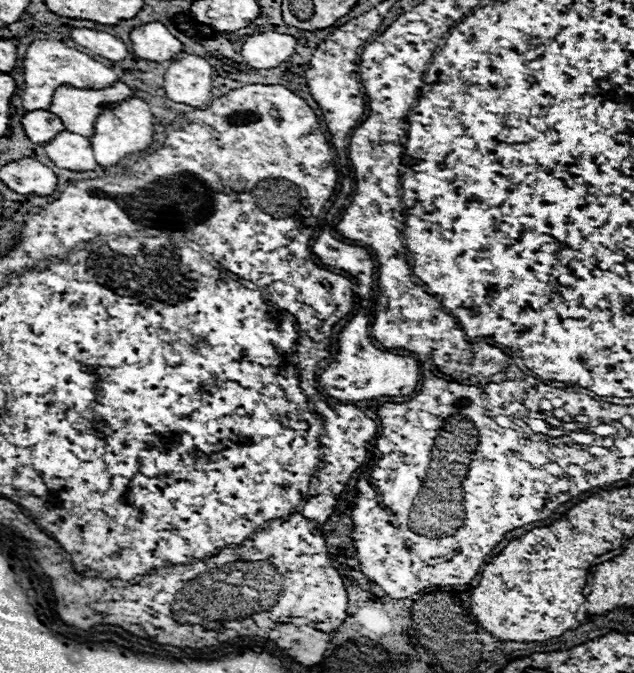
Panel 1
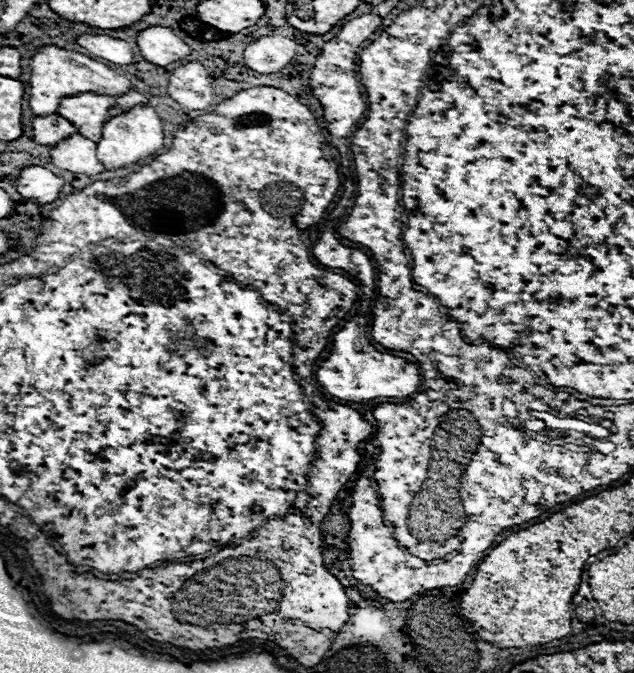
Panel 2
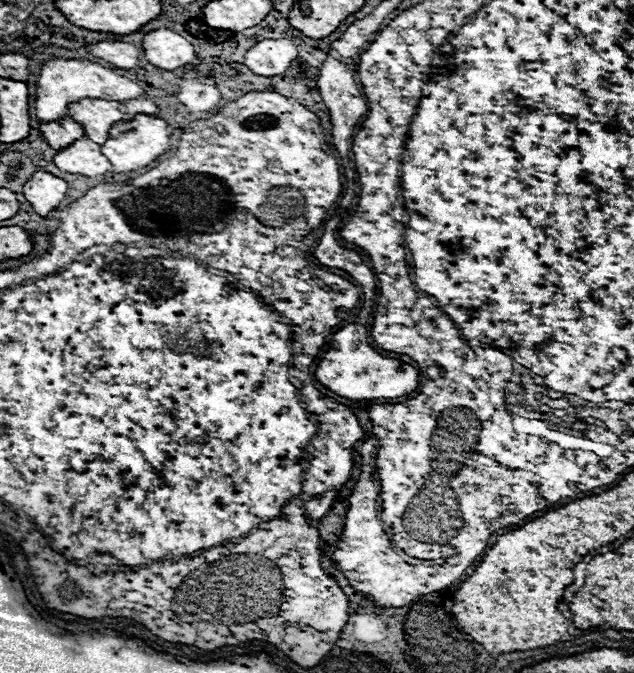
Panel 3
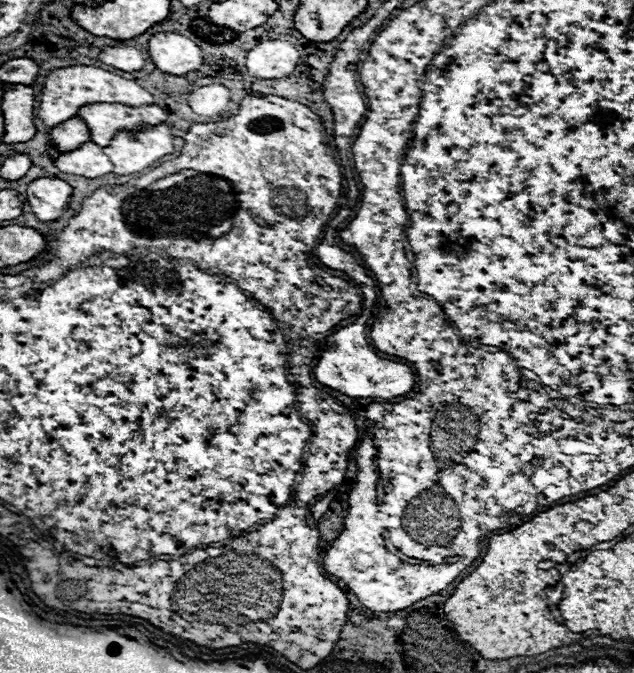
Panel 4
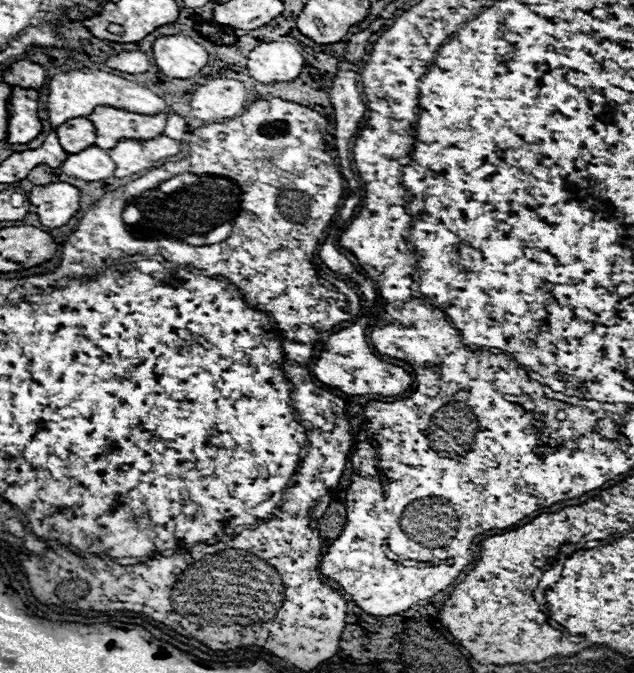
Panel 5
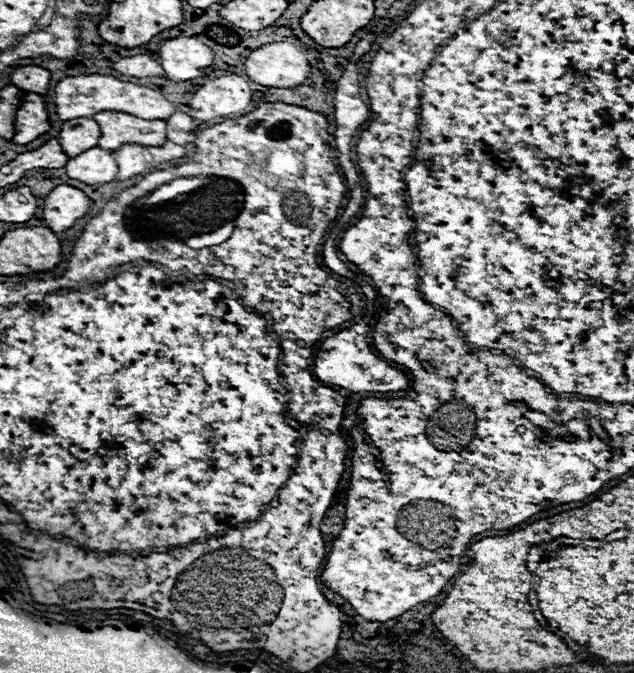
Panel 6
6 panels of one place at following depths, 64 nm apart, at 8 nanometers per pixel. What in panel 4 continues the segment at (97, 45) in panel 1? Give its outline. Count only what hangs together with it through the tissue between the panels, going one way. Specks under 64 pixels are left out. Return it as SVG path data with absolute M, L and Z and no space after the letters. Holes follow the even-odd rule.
M120 46L120 48L104 48L100 52L100 60L108 66L114 66L124 72L138 72L144 66L144 54L138 48L132 46Z

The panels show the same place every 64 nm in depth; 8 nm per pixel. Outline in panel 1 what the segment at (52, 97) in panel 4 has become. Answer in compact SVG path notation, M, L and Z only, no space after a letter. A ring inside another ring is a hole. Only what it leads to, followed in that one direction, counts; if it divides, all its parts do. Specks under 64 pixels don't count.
M36 40L26 50L24 82L26 82L26 88L24 88L22 104L26 110L34 112L34 110L50 110L54 92L62 84L68 84L74 88L102 90L102 88L110 88L114 82L120 82L120 78L114 74L112 68L106 68L102 62L98 62L74 48L68 48L58 40Z

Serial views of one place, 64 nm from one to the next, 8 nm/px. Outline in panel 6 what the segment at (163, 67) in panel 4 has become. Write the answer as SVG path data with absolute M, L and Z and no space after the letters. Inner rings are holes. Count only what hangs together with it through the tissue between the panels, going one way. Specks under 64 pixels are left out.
M178 36L160 42L160 64L172 82L186 82L200 78L208 66L214 64L214 52L198 38Z

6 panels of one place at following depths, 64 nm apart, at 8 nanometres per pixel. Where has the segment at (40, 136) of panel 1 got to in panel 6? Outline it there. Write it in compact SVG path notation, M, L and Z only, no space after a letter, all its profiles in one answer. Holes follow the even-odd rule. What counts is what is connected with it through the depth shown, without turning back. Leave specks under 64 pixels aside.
M76 118L72 122L62 124L60 144L68 158L74 158L94 146L100 140L100 126L94 118Z

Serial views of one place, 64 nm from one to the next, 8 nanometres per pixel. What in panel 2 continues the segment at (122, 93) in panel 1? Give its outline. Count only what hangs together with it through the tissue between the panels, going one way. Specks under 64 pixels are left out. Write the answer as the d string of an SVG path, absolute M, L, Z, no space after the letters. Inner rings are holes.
M132 92L122 98L80 94L76 98L64 98L64 102L60 104L60 116L68 118L72 124L76 124L84 138L98 142L98 140L102 140L102 126L106 120L114 118L116 114L124 114L138 104L150 106L146 96L140 92Z

